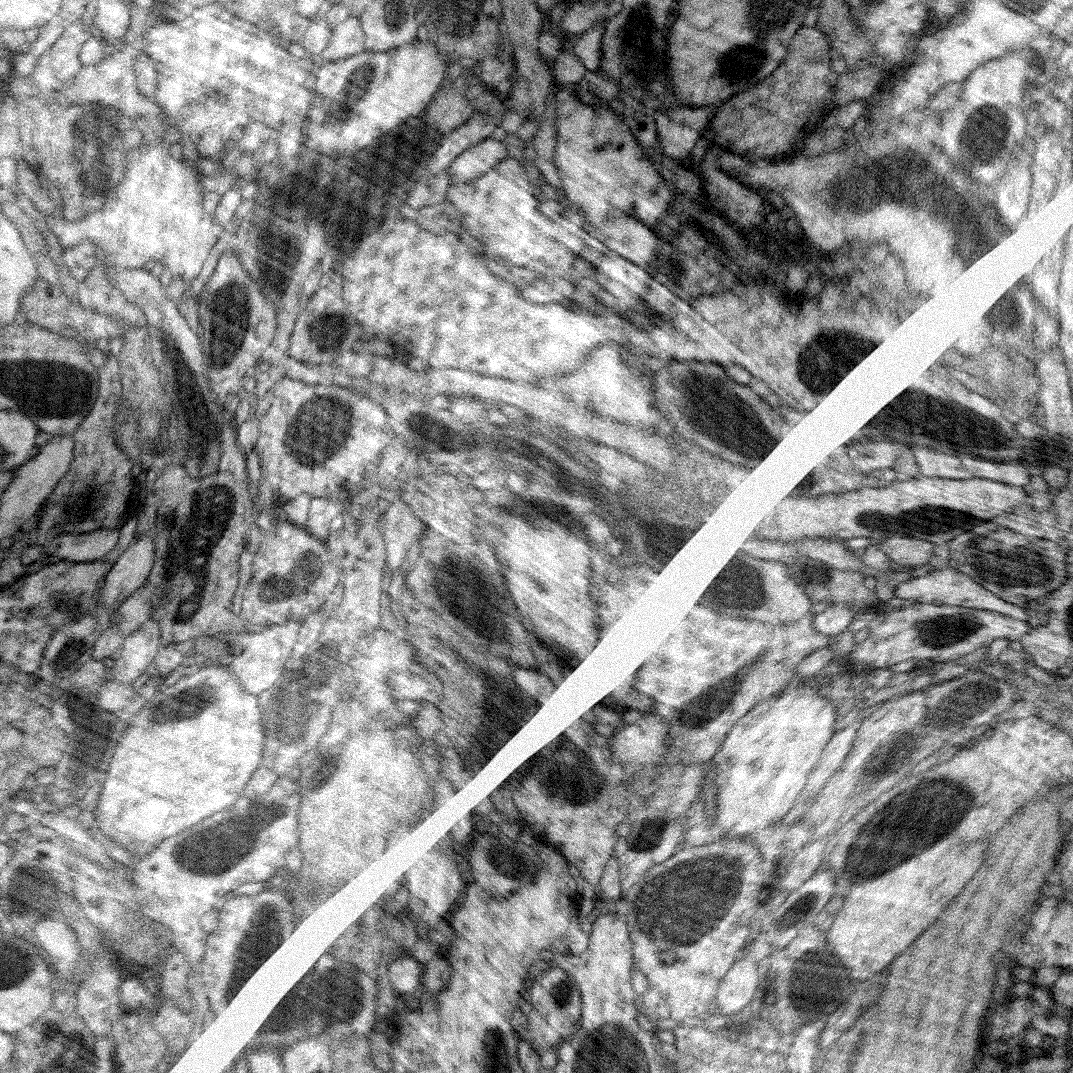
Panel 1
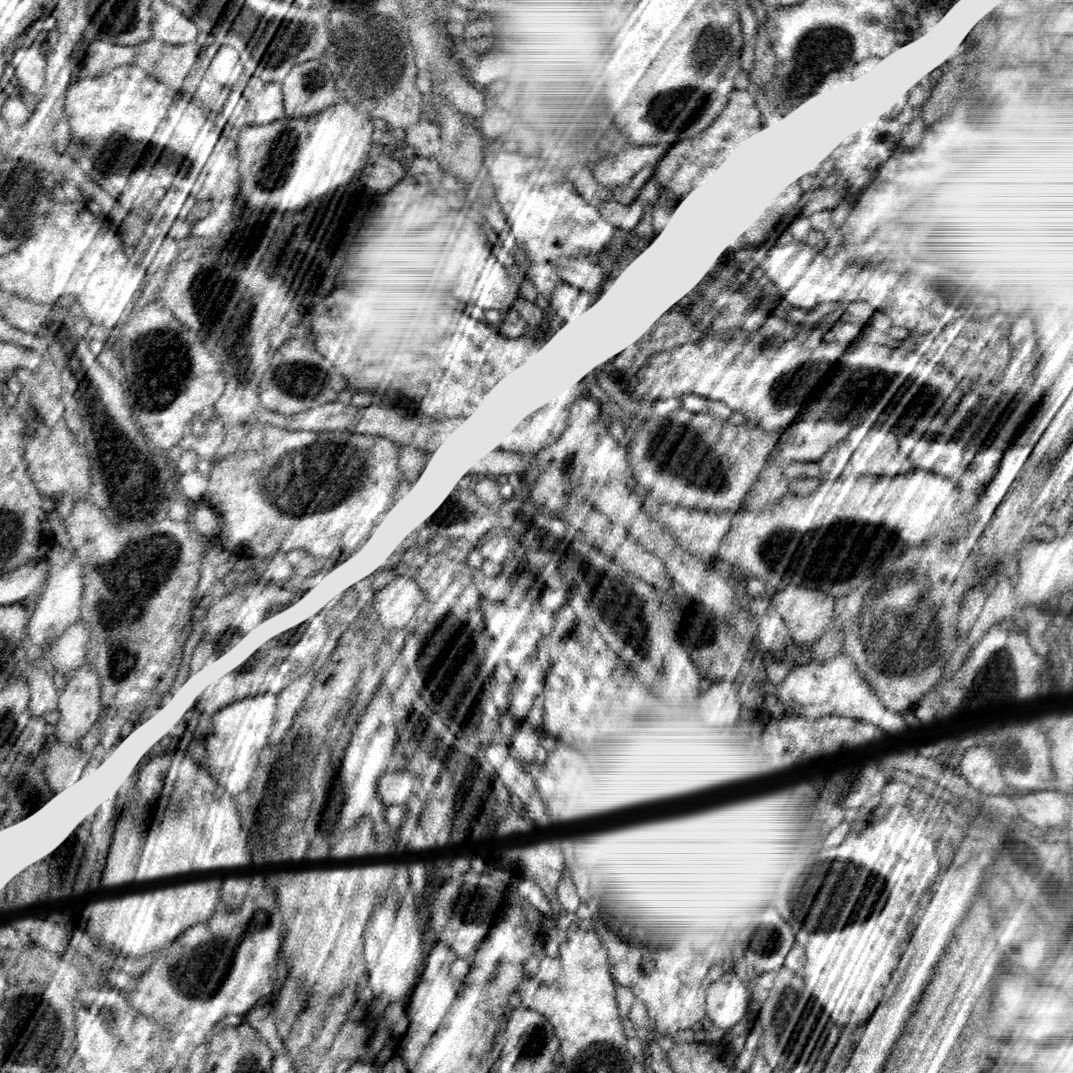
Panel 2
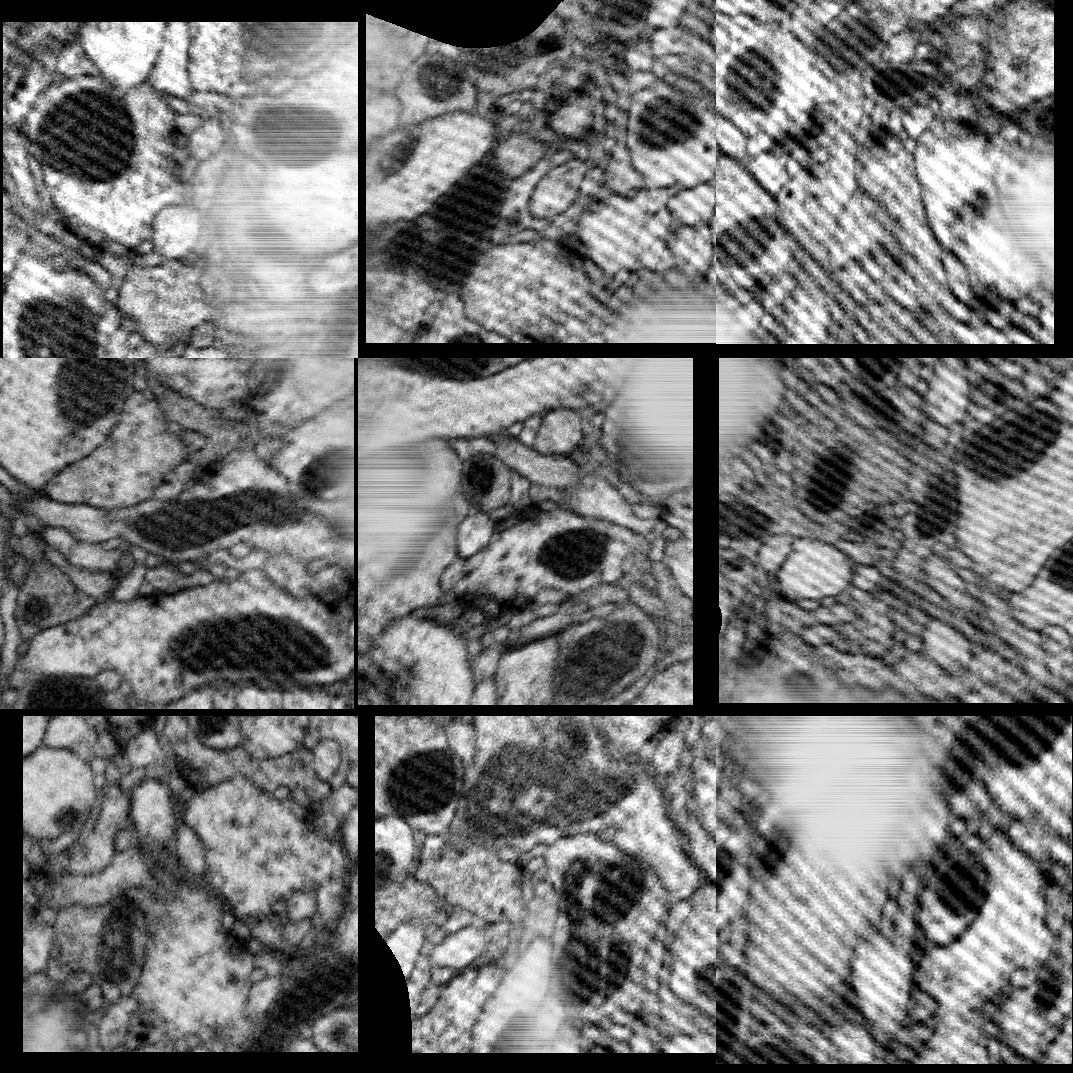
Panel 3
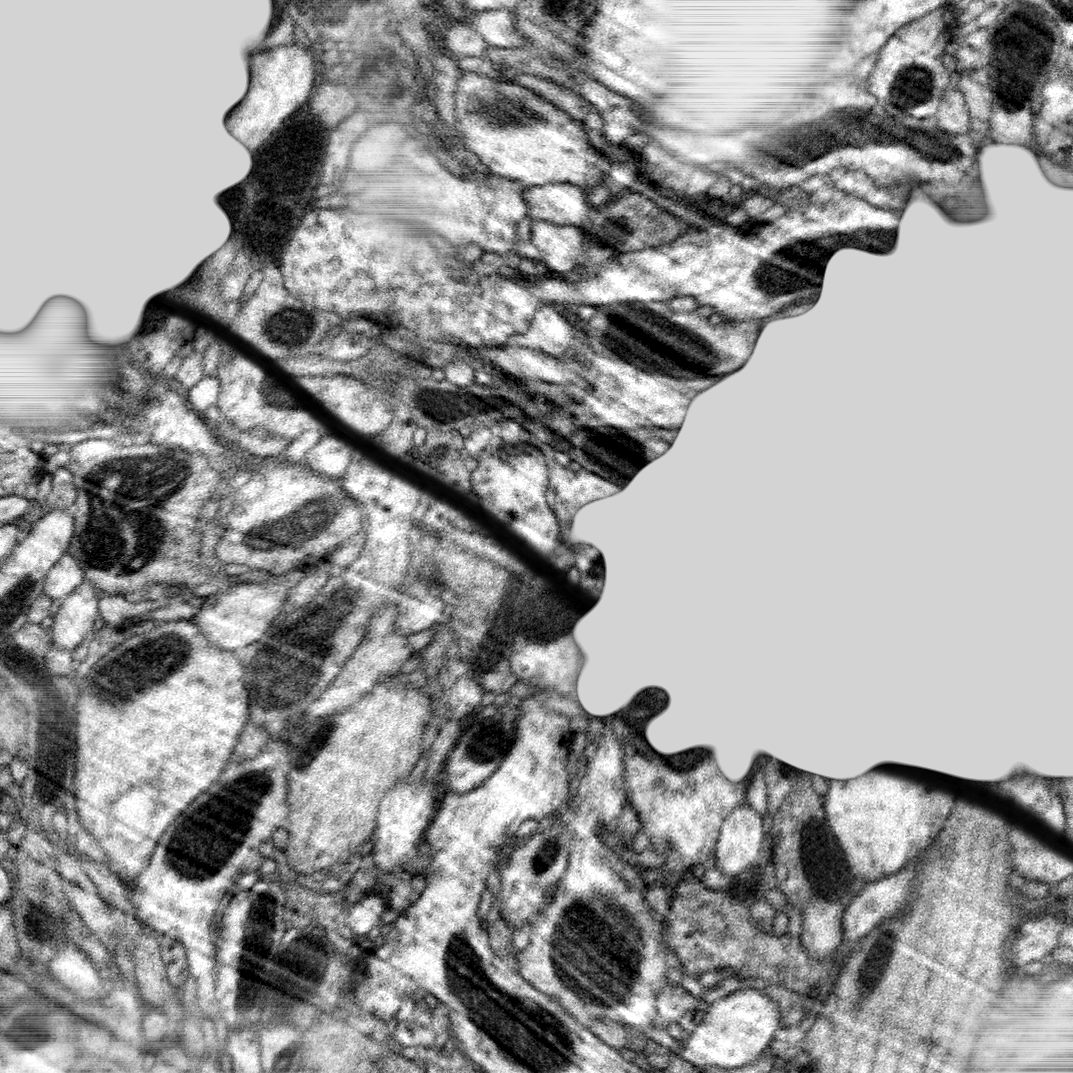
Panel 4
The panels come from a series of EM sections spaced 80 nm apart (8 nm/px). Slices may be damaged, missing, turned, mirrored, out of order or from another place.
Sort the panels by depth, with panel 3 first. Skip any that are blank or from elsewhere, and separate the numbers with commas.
3, 4, 1, 2

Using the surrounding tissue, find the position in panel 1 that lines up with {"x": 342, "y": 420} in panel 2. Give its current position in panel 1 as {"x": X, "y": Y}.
{"x": 346, "y": 372}

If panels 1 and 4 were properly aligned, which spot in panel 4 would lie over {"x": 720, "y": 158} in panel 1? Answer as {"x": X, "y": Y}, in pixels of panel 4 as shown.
{"x": 667, "y": 140}

